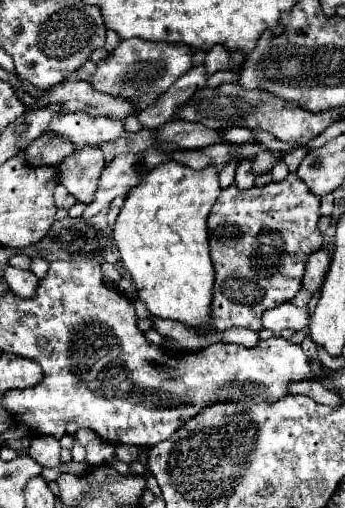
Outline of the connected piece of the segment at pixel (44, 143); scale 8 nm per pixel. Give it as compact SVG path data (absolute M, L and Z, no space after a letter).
M44 132L24 152L26 152L28 164L32 166L40 166L40 164L56 166L60 160L64 160L74 152L74 146L72 142L64 140L62 136L56 136L54 132Z

